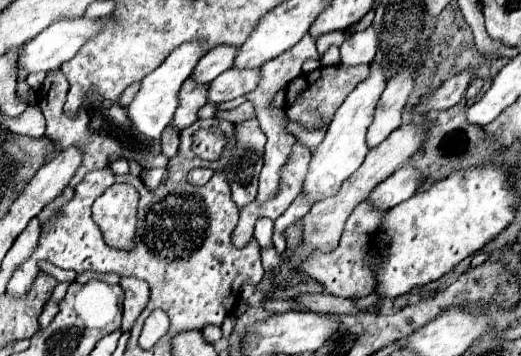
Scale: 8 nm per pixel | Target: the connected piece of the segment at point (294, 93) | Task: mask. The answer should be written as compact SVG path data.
M320 66L318 70L310 74L302 74L292 84L288 84L286 90L286 114L304 124L306 128L328 128L334 112L340 108L344 98L354 90L358 82L362 82L368 76L368 66Z

